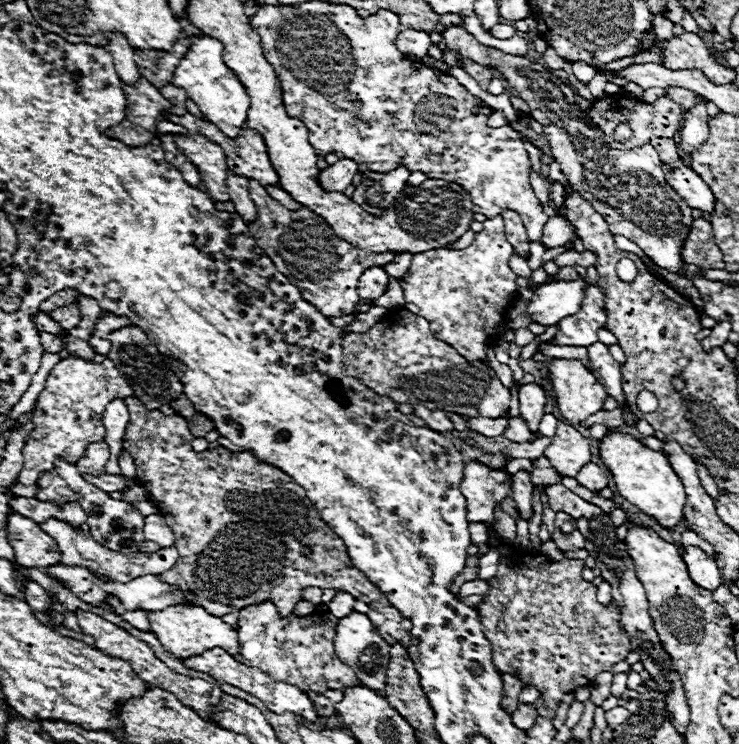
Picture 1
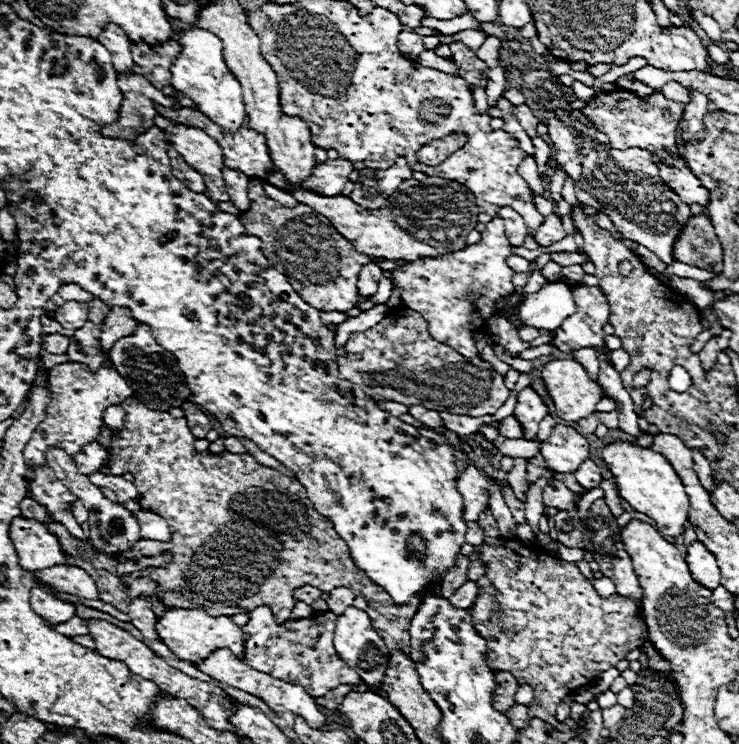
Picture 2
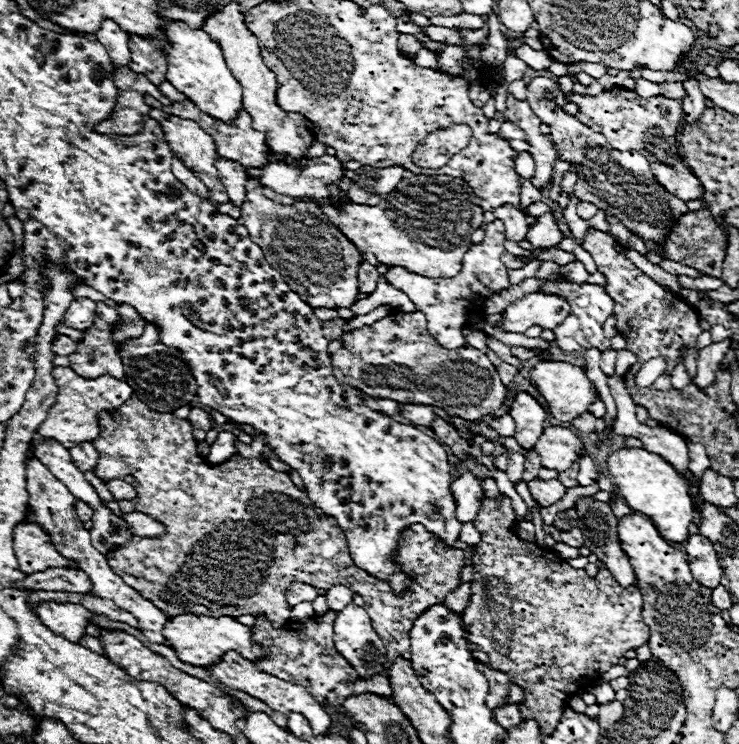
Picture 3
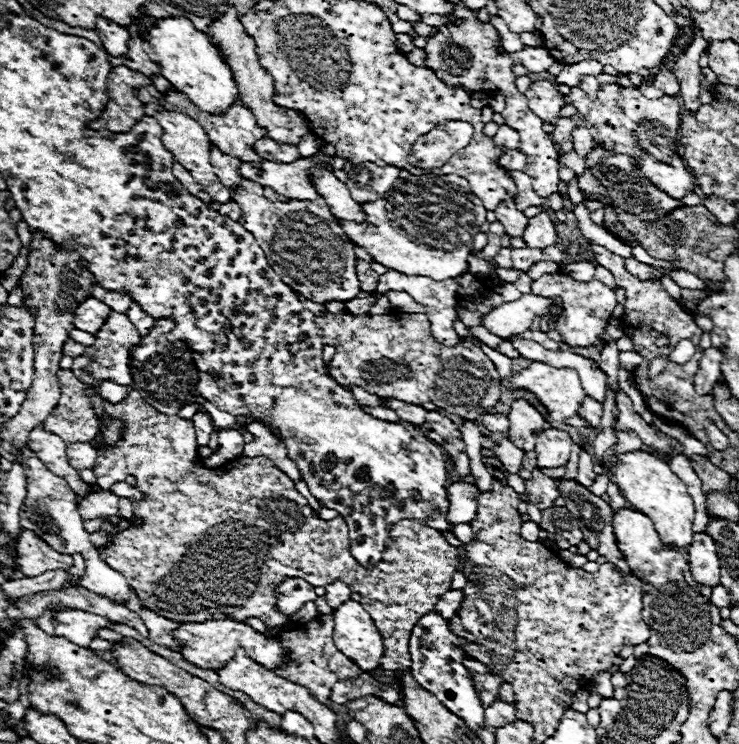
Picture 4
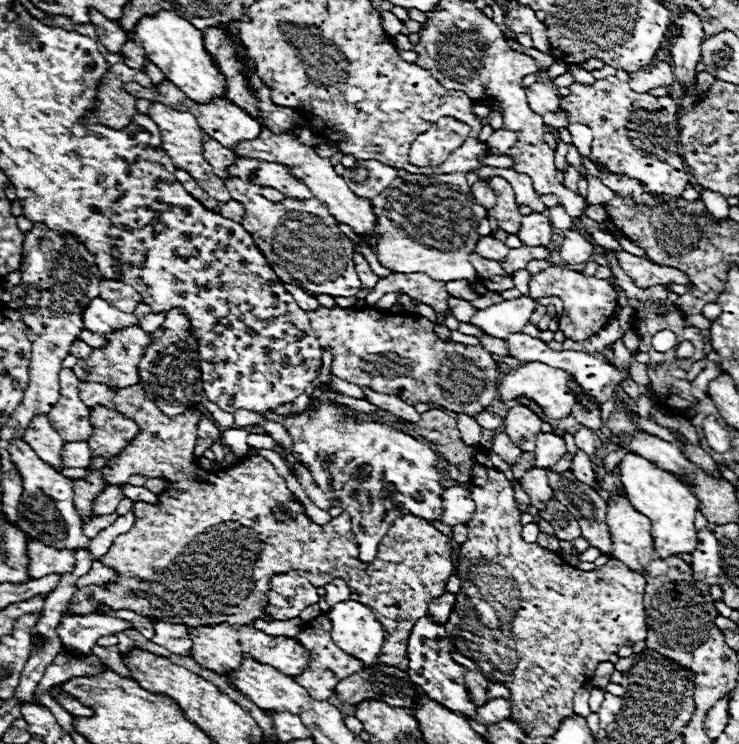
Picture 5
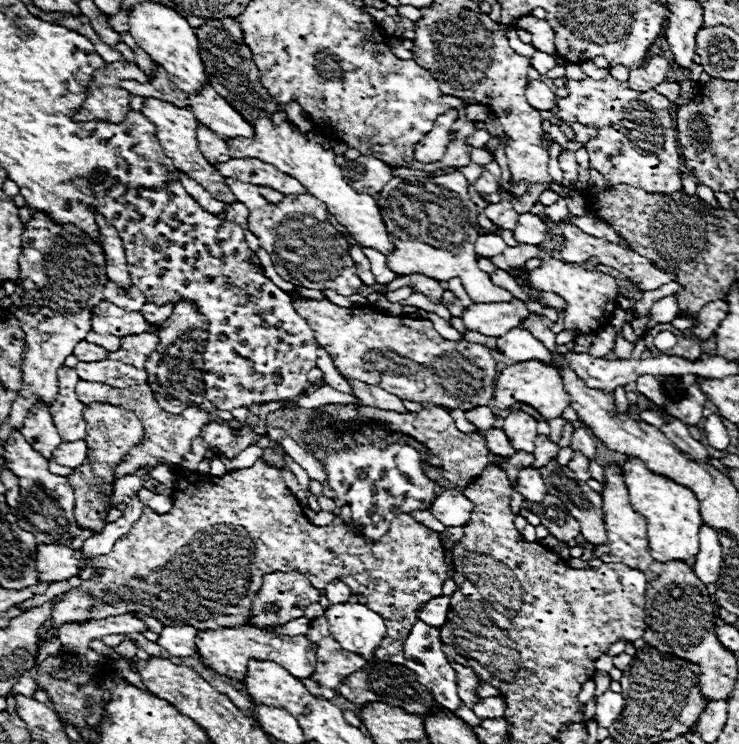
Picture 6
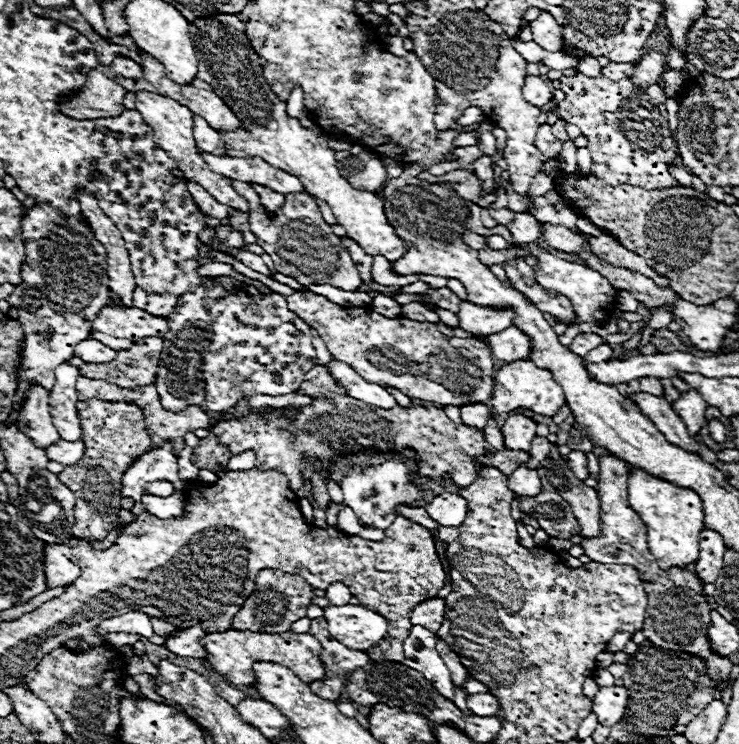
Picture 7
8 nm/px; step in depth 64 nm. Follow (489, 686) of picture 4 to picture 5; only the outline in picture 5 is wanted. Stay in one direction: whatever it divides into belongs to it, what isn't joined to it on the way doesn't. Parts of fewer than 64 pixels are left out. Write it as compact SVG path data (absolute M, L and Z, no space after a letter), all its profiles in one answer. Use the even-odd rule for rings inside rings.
M456 650L452 652L452 656L454 656L454 660L456 660L460 666L466 668L466 670L464 670L464 684L466 684L466 690L468 690L470 700L472 700L476 706L482 706L484 700L488 700L488 698L486 698L486 686L488 686L490 682L478 672L476 664L474 664L470 658L462 656L462 654L456 652Z

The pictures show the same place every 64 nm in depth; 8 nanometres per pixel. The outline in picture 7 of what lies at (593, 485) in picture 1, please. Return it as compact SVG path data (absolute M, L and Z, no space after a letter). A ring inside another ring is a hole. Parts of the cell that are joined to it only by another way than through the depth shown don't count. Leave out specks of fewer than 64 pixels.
M572 450L568 454L568 466L570 470L576 474L576 478L580 480L586 480L590 474L588 474L588 468L586 468L586 454L584 452L578 452L578 450Z

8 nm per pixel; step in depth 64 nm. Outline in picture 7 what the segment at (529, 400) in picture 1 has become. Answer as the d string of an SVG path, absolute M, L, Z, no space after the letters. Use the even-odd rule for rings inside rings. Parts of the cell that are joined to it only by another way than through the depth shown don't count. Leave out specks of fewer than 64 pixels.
M514 414L502 424L502 434L504 434L504 446L508 450L528 452L532 438L536 436L536 422L532 422L522 414Z

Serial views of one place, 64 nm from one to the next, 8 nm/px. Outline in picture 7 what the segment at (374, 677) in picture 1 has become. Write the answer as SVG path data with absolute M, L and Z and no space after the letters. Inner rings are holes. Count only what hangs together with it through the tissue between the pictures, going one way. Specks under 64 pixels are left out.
M326 606L324 618L328 618L330 634L352 650L366 652L386 636L386 618L360 606Z

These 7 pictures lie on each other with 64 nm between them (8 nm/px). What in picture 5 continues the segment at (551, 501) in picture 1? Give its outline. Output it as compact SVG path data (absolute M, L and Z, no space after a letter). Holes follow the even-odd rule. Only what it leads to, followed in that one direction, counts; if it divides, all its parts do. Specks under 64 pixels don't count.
M540 468L528 470L518 482L520 482L520 488L530 496L530 504L536 506L538 510L542 510L546 502L552 498L552 488L548 484L546 472Z

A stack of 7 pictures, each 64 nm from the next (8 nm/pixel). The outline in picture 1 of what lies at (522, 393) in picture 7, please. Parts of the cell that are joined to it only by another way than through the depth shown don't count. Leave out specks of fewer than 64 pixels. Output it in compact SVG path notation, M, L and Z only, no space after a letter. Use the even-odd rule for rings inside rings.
M554 358L548 364L548 378L552 382L560 414L572 424L584 422L588 416L602 410L608 394L580 360Z

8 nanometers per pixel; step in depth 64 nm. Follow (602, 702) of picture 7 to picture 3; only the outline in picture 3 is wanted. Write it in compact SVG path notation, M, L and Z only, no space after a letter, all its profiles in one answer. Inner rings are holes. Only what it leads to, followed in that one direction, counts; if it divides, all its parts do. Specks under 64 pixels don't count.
M612 700L608 704L600 704L600 716L598 716L600 728L608 728L608 726L616 724L620 720L622 712L624 712L624 706L616 700Z

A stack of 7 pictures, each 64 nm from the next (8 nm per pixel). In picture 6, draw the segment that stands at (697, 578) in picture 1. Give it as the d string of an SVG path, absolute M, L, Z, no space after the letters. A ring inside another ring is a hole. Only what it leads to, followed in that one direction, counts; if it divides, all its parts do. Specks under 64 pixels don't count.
M710 526L700 528L700 552L694 560L694 574L704 584L714 584L722 568L722 544L718 532Z

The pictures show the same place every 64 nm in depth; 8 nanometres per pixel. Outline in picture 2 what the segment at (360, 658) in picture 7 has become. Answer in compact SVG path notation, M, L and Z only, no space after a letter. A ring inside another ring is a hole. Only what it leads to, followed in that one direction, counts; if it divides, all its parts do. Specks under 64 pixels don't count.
M260 606L248 616L250 622L244 626L244 638L246 638L244 662L248 662L252 668L268 672L284 682L298 684L304 690L308 690L308 694L312 694L314 698L326 696L332 688L340 684L356 686L362 682L360 676L350 666L346 666L346 662L336 654L332 646L336 614L332 612L314 614L312 618L304 620L288 620L282 626L274 622L272 610L268 606Z

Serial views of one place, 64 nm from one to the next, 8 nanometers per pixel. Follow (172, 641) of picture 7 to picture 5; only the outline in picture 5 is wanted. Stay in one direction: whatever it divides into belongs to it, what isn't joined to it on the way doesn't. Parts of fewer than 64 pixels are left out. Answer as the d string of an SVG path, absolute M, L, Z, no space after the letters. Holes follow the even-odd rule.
M156 620L154 624L156 624L156 634L152 638L154 644L164 646L172 654L180 654L180 656L190 654L192 640L188 636L188 626L184 626L184 624L164 624L160 620Z

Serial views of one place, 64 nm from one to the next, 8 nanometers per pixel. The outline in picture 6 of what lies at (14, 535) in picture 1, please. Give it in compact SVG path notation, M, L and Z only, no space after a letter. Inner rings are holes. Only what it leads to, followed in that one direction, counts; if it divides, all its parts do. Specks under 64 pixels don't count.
M38 544L36 568L40 572L40 580L44 582L62 582L78 576L74 550L62 544Z

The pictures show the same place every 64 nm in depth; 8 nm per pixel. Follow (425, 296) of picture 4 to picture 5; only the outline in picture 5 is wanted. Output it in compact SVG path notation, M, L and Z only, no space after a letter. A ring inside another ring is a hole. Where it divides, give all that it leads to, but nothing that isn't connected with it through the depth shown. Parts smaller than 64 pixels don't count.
M392 272L388 278L380 280L364 300L370 306L374 306L388 292L404 292L404 294L418 298L420 302L428 304L442 322L440 326L434 328L436 334L442 340L450 340L448 338L450 330L444 326L444 310L448 310L448 296L450 294L444 290L444 282L436 282L430 276L420 274L420 272L418 274L396 274L396 272Z

